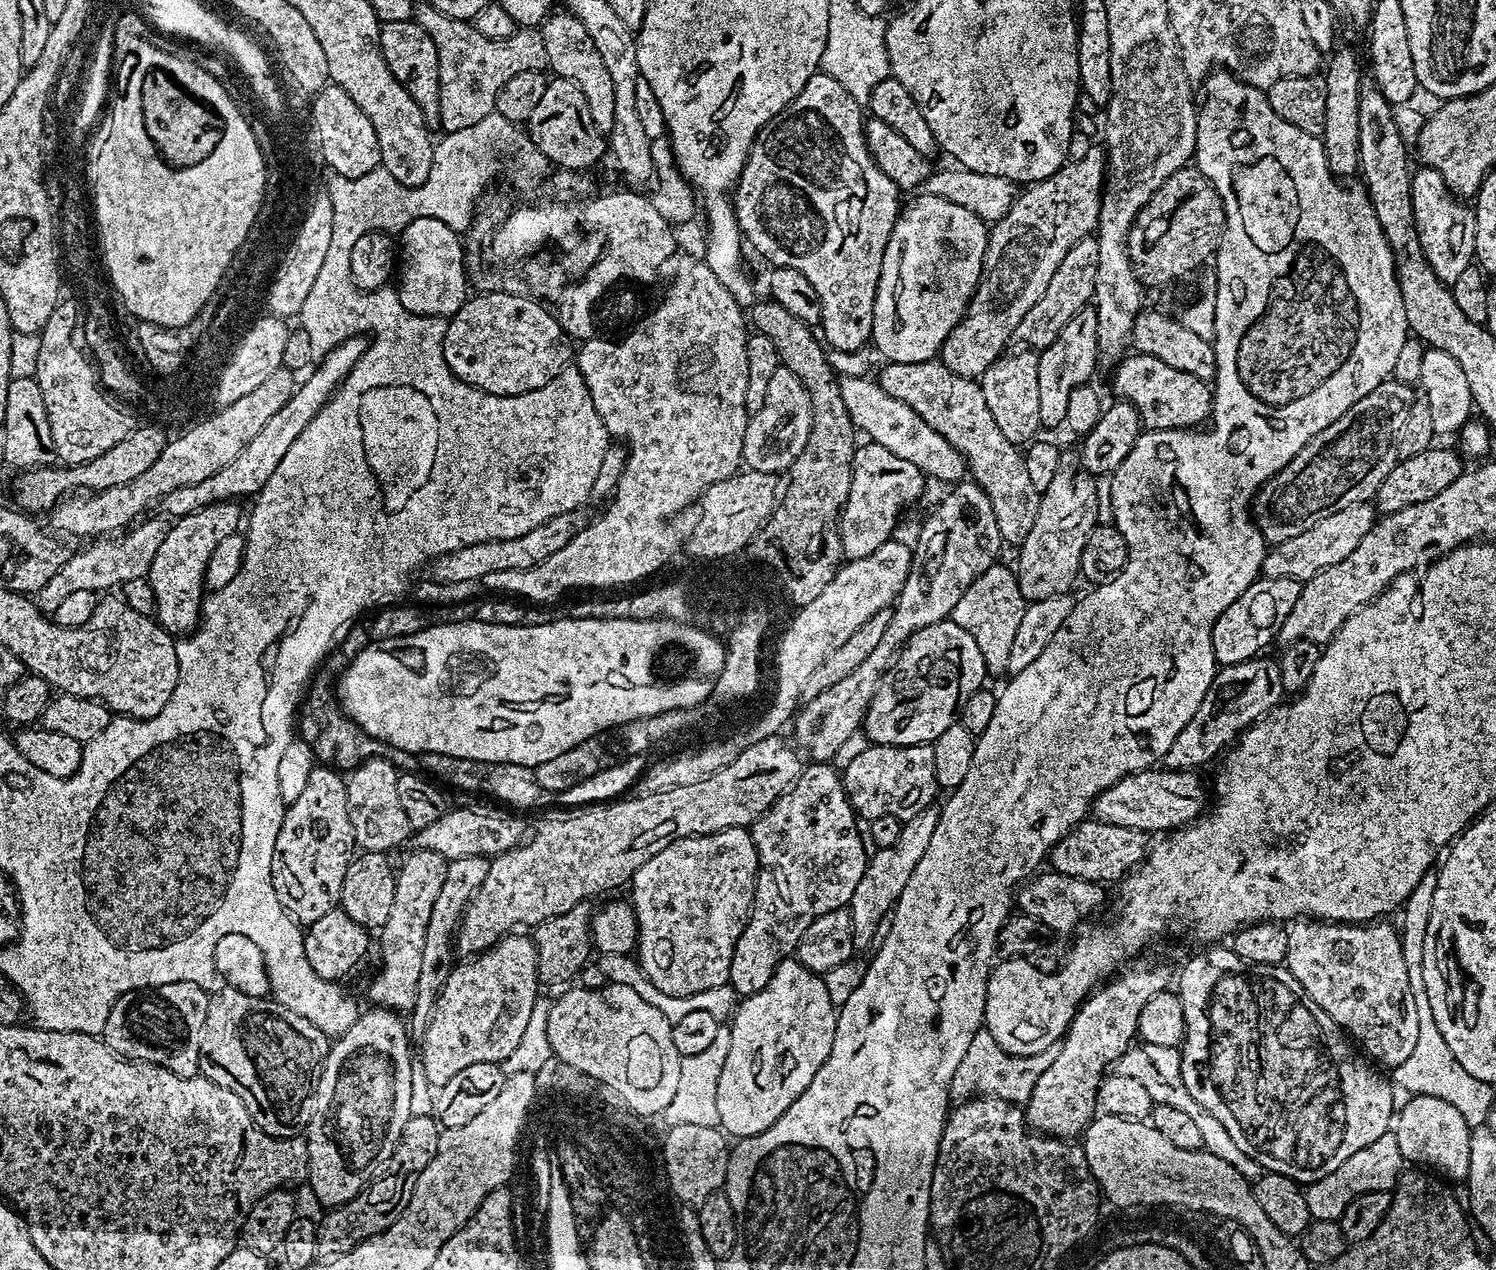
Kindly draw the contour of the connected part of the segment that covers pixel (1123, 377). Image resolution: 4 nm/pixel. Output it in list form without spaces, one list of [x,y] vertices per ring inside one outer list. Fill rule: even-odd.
[[[1128,354],[1115,365],[1112,388],[1121,400],[1129,400],[1140,412],[1145,429],[1194,428],[1203,425],[1212,414],[1212,393],[1209,381],[1194,378],[1186,370],[1174,370],[1153,356]]]

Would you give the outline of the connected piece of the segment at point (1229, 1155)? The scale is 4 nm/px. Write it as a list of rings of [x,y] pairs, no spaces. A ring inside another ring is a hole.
[[[1134,1042],[1121,1054],[1114,1068],[1116,1072],[1126,1074],[1126,1078],[1135,1078],[1142,1082],[1142,1086],[1146,1086],[1147,1092],[1150,1093],[1153,1104],[1175,1106],[1176,1109],[1185,1112],[1198,1125],[1207,1152],[1222,1158],[1222,1162],[1230,1162],[1230,1166],[1234,1166],[1234,1170],[1238,1170],[1245,1178],[1256,1178],[1261,1175],[1260,1164],[1254,1162],[1250,1154],[1242,1154],[1241,1148],[1234,1143],[1234,1138],[1226,1134],[1226,1126],[1222,1126],[1222,1122],[1218,1122],[1218,1118],[1214,1118],[1214,1114],[1208,1113],[1203,1106],[1198,1106],[1197,1100],[1190,1095],[1190,1090],[1186,1090],[1186,1082],[1182,1082],[1179,1048]]]

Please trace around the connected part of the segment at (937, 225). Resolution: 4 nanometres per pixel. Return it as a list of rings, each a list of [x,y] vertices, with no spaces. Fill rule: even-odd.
[[[917,195],[915,198],[903,205],[900,210],[900,216],[894,222],[894,230],[892,235],[886,242],[886,254],[882,258],[882,270],[878,278],[878,290],[876,291],[876,301],[874,302],[874,314],[872,315],[872,339],[871,343],[876,344],[876,348],[885,357],[888,362],[926,362],[927,360],[937,359],[940,347],[943,346],[945,338],[952,333],[954,326],[958,326],[958,322],[964,316],[964,311],[968,309],[968,304],[972,300],[972,295],[976,292],[976,287],[980,281],[982,274],[982,262],[986,254],[986,246],[988,245],[989,225],[979,220],[977,216],[971,214],[958,214],[957,209],[951,204],[940,200],[936,196]]]

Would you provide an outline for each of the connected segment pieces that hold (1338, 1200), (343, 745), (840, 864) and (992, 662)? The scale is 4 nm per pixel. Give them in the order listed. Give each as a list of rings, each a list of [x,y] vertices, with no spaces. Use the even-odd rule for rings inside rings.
[[[1389,1130],[1382,1134],[1382,1138],[1378,1138],[1378,1142],[1370,1142],[1370,1146],[1358,1150],[1358,1154],[1350,1154],[1350,1158],[1346,1158],[1346,1162],[1342,1162],[1338,1170],[1326,1174],[1326,1178],[1317,1180],[1307,1189],[1311,1215],[1318,1220],[1339,1221],[1340,1215],[1355,1196],[1360,1196],[1363,1192],[1392,1192],[1405,1164],[1404,1155],[1398,1150],[1396,1133]]]
[[[316,682],[309,683],[300,702],[298,736],[306,742],[306,746],[310,746],[313,756],[321,765],[335,768],[344,774],[351,772],[361,760],[373,760],[382,748],[380,741],[365,735],[361,735],[360,744],[356,744],[356,723],[340,707],[340,701],[335,695],[323,696],[320,693]]]
[[[812,762],[801,767],[799,776],[791,788],[765,810],[750,826],[752,841],[758,854],[759,872],[756,875],[756,891],[752,894],[752,906],[744,921],[742,934],[734,946],[734,958],[730,958],[728,984],[743,998],[762,990],[764,983],[776,969],[778,955],[795,949],[798,938],[818,918],[827,912],[833,912],[847,906],[852,900],[858,882],[870,862],[869,853],[864,853],[864,840],[860,837],[860,828],[856,825],[858,813],[848,801],[839,771],[832,769],[828,762]]]
[[[992,564],[973,581],[950,617],[951,623],[962,626],[978,642],[985,671],[989,675],[1000,674],[1011,665],[1010,649],[1028,605],[1017,585],[1015,571],[1002,564]]]

